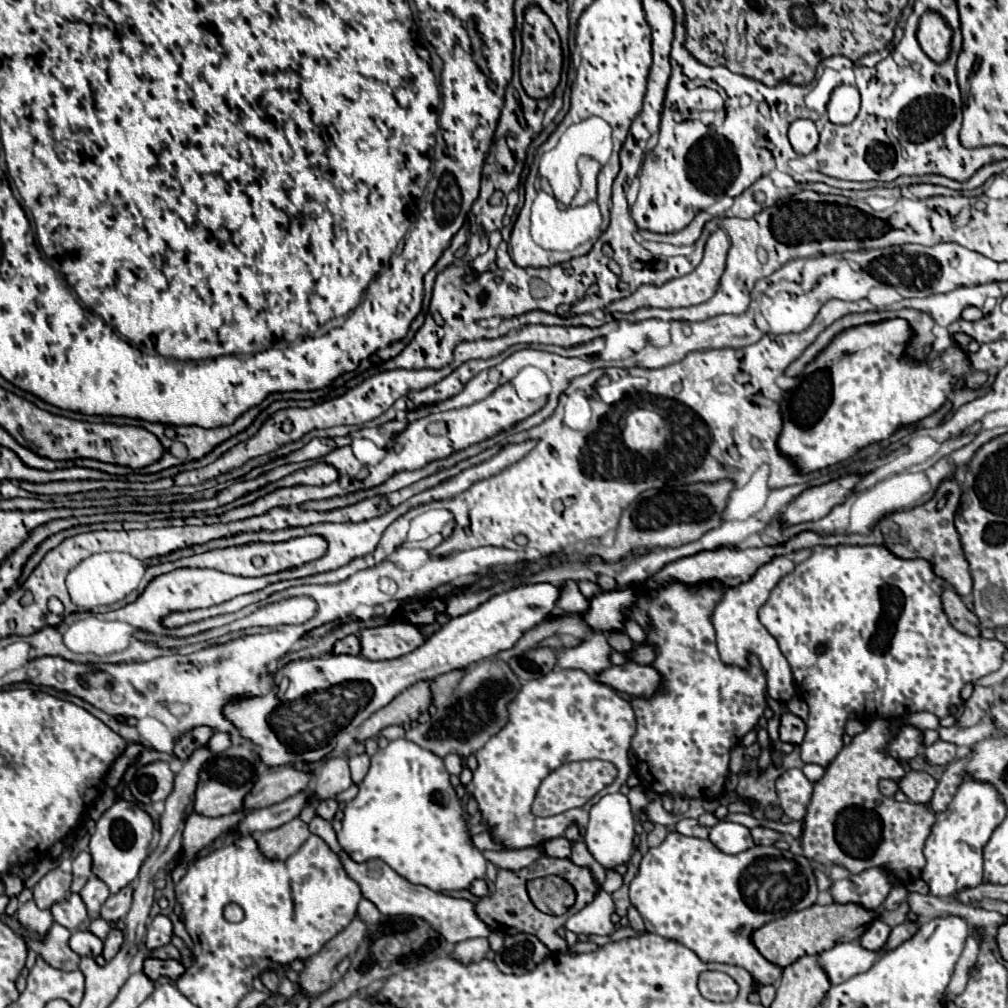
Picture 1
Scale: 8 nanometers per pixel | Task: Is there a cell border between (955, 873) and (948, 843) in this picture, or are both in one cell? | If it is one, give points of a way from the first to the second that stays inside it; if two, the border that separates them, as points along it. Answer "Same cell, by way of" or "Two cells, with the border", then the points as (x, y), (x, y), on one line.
Same cell, by way of (954, 858)

